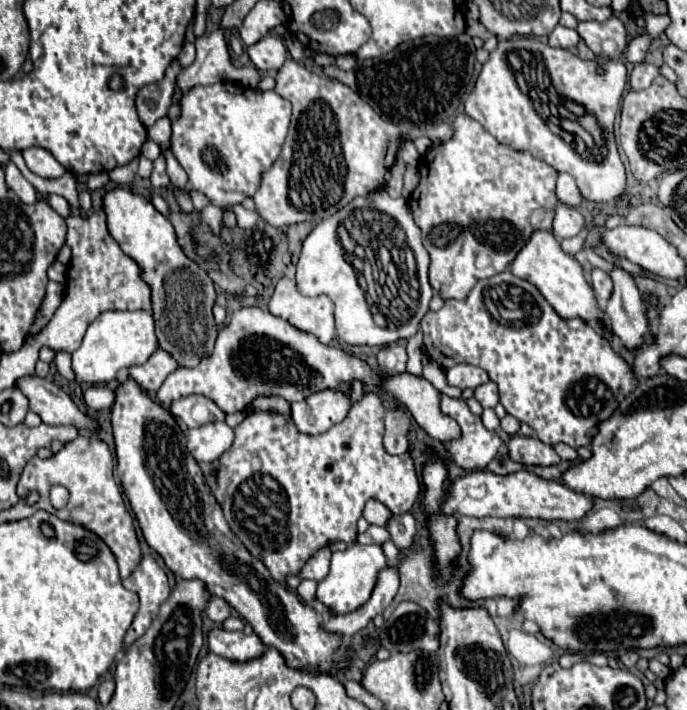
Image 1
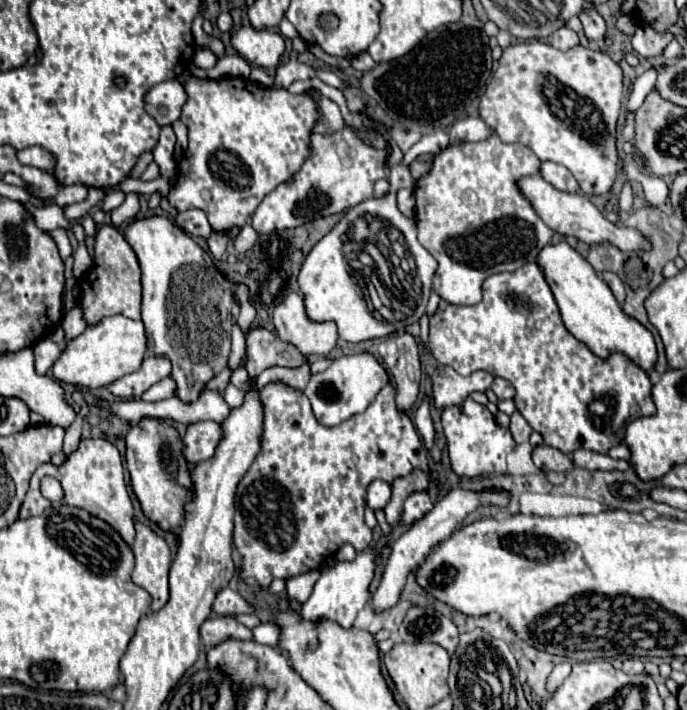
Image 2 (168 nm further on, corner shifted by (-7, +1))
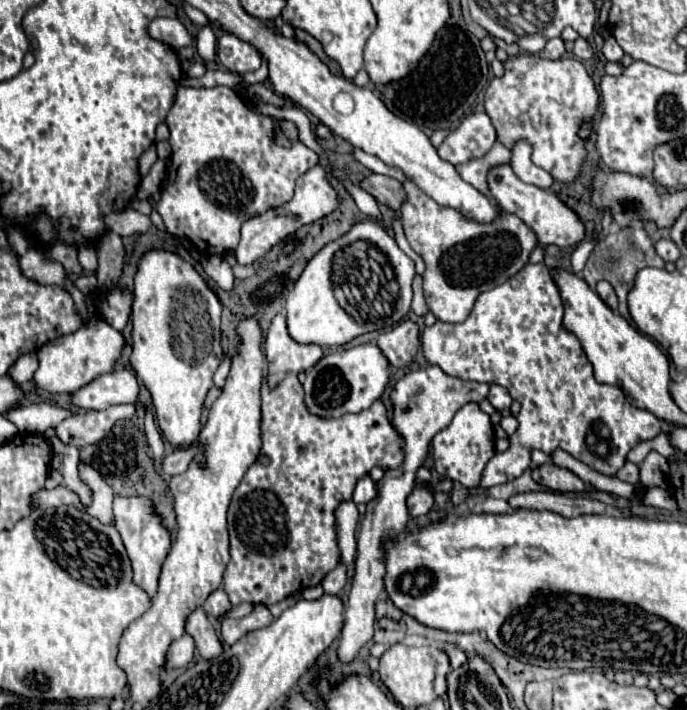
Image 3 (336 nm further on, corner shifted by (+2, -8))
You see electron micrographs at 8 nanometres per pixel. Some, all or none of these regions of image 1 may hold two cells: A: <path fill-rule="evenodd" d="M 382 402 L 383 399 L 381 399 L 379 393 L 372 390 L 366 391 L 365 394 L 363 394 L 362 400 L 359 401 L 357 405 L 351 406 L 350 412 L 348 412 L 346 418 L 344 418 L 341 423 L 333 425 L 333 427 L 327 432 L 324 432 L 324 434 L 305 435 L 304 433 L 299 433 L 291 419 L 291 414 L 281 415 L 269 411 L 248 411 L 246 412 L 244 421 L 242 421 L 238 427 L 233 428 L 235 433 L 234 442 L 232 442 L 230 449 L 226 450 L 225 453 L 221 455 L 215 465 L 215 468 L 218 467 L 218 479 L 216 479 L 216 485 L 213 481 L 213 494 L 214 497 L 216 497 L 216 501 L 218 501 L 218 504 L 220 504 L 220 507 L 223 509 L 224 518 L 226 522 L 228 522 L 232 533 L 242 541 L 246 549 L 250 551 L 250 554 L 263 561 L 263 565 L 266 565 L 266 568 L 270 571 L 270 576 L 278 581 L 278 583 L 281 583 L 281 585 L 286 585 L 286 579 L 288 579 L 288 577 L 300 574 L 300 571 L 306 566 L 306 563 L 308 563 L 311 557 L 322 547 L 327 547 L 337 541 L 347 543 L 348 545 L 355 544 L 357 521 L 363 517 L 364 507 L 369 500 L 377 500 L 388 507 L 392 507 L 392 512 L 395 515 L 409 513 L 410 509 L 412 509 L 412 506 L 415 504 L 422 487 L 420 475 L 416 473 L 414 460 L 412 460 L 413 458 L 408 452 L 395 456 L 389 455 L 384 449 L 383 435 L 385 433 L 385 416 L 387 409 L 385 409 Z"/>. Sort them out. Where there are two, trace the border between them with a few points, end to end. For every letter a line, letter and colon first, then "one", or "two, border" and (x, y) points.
A: one

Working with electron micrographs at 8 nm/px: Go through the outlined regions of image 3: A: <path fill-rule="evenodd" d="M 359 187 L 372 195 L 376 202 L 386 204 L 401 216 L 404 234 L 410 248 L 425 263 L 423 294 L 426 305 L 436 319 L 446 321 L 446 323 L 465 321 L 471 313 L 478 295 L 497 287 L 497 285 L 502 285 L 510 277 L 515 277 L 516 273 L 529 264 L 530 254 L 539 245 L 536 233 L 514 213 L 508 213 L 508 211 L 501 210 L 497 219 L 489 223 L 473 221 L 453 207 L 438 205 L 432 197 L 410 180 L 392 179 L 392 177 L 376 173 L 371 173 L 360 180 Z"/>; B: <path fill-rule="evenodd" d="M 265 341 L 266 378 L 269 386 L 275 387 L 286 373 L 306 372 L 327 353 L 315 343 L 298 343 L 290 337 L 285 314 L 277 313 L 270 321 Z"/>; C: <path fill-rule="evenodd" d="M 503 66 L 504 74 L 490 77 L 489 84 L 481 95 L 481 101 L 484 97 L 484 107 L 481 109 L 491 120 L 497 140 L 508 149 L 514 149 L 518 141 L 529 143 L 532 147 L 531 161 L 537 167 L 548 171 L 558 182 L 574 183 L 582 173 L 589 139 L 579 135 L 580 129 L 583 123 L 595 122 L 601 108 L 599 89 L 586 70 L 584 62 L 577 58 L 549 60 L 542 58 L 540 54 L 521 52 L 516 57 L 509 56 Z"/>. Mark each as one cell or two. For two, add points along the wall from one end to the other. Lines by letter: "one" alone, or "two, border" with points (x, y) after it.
A: two, border (403, 181), (404, 198), (398, 212)
B: one
C: one

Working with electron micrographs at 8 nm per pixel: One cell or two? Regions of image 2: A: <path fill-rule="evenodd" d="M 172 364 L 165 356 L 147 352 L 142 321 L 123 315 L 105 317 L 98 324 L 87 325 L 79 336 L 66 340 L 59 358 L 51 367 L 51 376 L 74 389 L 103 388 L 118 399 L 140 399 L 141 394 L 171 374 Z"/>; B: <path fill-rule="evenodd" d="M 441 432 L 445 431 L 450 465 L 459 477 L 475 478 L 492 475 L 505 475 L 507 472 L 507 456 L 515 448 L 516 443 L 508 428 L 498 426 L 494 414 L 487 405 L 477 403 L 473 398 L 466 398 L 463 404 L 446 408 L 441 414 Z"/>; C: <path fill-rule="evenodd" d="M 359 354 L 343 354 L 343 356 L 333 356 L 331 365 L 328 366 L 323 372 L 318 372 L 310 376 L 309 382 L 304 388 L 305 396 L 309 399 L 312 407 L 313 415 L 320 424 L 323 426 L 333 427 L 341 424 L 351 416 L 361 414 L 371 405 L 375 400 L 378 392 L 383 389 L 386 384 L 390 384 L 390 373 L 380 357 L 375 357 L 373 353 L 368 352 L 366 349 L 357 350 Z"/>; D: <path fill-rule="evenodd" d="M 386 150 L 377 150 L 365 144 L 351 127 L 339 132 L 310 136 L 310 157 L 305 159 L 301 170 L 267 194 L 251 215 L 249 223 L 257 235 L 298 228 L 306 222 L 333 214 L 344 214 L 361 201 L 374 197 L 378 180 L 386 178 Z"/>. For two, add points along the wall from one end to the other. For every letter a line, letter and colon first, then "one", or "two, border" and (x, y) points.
A: two, border (147, 352), (142, 357), (142, 362), (136, 370), (115, 379), (105, 388)
B: one
C: one
D: one

